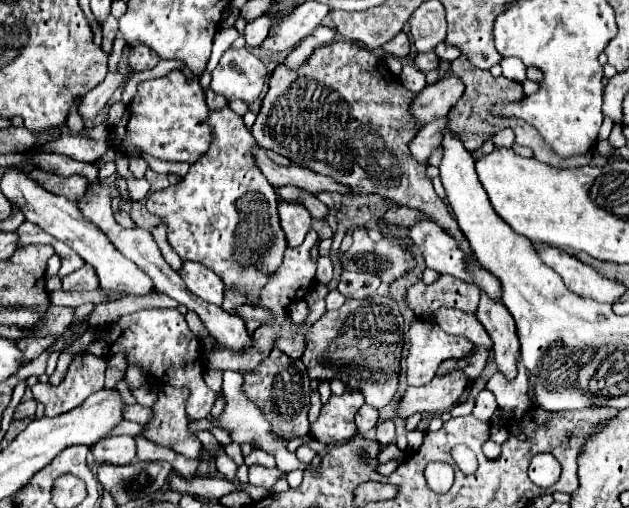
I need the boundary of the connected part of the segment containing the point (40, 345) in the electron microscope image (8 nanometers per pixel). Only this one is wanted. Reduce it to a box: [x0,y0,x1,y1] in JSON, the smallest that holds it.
[16,336,54,362]

